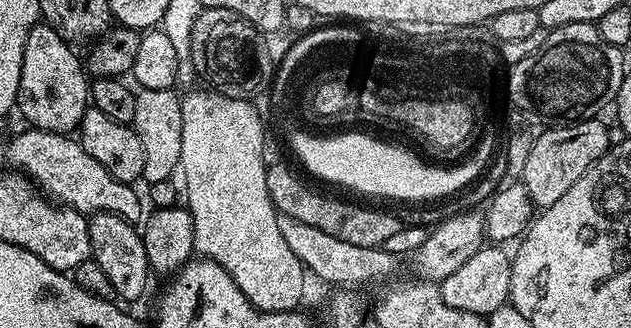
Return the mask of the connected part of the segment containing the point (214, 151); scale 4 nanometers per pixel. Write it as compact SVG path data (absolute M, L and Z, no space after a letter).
M203 88L207 90L195 90L192 94L182 95L181 108L181 156L179 166L181 174L183 172L183 182L187 185L187 199L185 205L193 216L193 232L195 233L195 249L202 257L211 258L217 264L221 264L221 268L225 268L225 272L229 272L229 276L233 276L233 280L237 284L237 288L241 288L241 292L245 292L245 296L259 310L295 310L298 302L303 298L303 277L305 271L301 260L297 260L297 256L289 250L289 244L285 244L285 236L281 236L281 228L277 228L277 220L279 214L267 191L267 168L268 159L263 159L263 122L259 119L259 114L247 102L242 102L242 97L232 96L227 92L220 92L215 88Z

